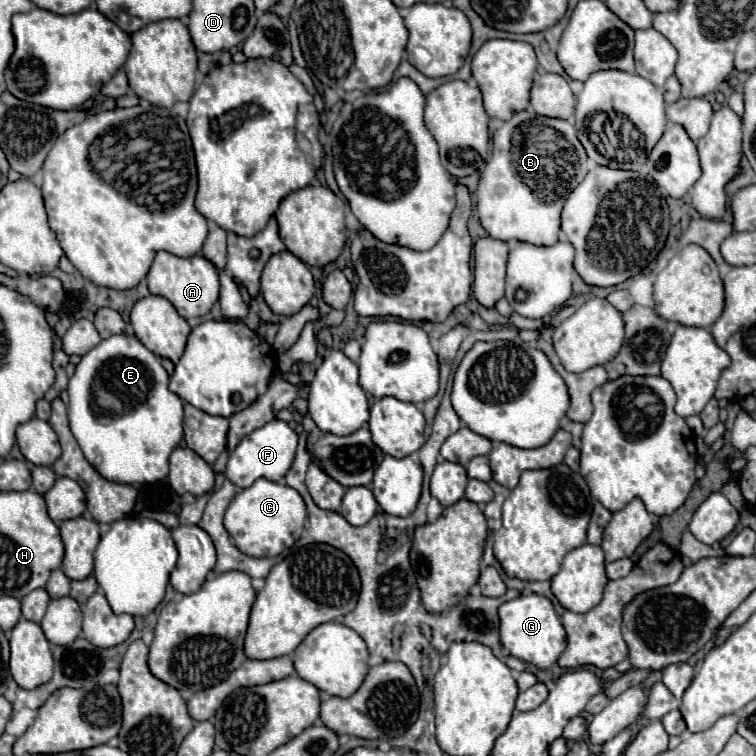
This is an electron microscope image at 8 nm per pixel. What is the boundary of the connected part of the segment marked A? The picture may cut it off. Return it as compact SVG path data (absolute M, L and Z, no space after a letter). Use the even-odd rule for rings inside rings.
M159 251L155 255L155 261L153 261L151 269L149 269L147 283L149 283L149 291L153 295L161 295L161 297L169 299L183 319L207 315L209 309L213 307L213 303L219 299L217 267L209 259L205 259L203 255L183 259L183 257L177 257L173 253Z

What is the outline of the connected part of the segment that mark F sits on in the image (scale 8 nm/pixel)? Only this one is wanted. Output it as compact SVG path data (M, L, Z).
M269 421L267 425L259 427L257 431L253 431L251 435L247 435L237 447L235 451L229 455L227 461L227 471L225 477L245 489L251 487L257 479L265 477L269 481L281 481L285 477L285 473L289 471L291 463L293 463L293 455L295 455L295 447L297 447L297 433L285 423L285 421Z

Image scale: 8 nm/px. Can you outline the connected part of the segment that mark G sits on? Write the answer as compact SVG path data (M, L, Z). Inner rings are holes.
M521 595L499 607L499 637L501 645L517 659L541 669L549 669L565 649L565 629L553 609L553 603L543 595Z

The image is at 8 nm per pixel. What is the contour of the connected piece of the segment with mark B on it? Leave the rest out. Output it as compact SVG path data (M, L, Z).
M535 111L515 113L493 133L493 151L477 187L477 213L489 237L555 245L559 241L559 213L567 195L587 175L587 153L569 121L539 117Z

